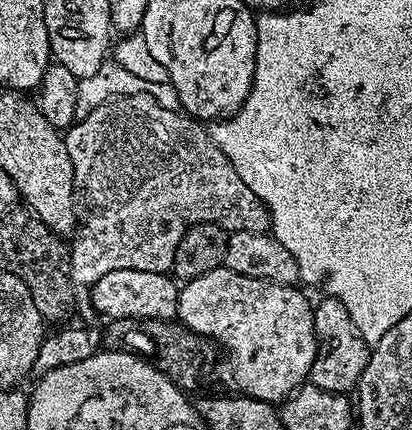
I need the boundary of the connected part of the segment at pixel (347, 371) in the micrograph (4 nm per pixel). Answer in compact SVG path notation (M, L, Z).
M332 297L316 300L313 309L313 324L319 340L317 356L309 370L308 382L321 390L349 393L356 388L362 373L367 369L370 344L355 329L347 309Z

